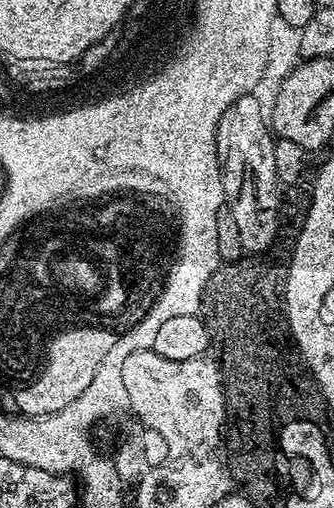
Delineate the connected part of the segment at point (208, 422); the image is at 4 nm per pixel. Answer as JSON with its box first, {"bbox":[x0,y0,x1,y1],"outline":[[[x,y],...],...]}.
{"bbox":[122,350,228,445],"outline":[[[155,350],[130,354],[122,366],[122,380],[128,390],[128,408],[135,410],[134,418],[166,437],[176,435],[194,445],[211,445],[224,434],[228,422],[227,398],[223,395],[223,373],[218,362],[211,357],[200,357],[189,361],[173,361],[161,357]]]}

